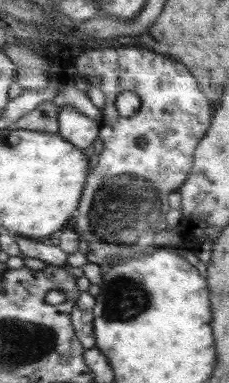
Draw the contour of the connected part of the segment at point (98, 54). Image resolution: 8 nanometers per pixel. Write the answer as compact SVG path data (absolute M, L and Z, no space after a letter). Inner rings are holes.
M109 46L88 49L76 59L77 70L85 76L90 86L96 86L103 92L106 105L102 109L103 121L100 123L98 139L104 149L98 154L97 166L88 174L77 208L79 216L71 225L89 246L89 263L99 265L109 255L124 259L142 256L143 250L165 225L165 215L170 209L168 196L177 191L183 181L187 180L186 176L191 174L194 152L211 126L213 107L183 64L149 49ZM121 92L134 92L139 97L139 108L131 116L119 116L115 108L115 98Z

